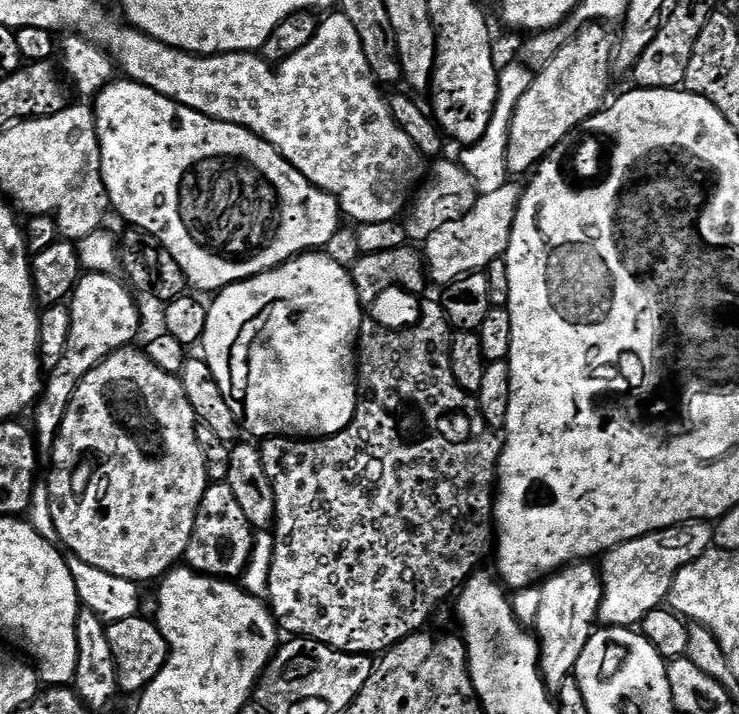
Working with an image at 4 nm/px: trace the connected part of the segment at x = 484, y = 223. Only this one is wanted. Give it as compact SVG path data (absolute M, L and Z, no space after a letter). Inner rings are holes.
M509 182L494 194L480 196L468 214L457 221L446 223L423 242L422 255L433 285L447 286L461 276L467 276L469 272L484 272L490 262L503 257L508 250L516 211L522 197L521 185L515 183Z

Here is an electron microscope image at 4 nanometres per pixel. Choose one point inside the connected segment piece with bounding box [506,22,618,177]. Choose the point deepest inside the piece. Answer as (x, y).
(564, 95)

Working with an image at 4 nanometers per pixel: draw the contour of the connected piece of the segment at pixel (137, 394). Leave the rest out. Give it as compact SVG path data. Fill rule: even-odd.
M129 346L110 354L97 368L90 370L90 374L82 378L78 390L74 390L74 398L66 410L66 418L62 418L60 433L56 436L50 453L52 473L48 476L48 496L52 499L52 524L60 535L59 543L83 562L108 574L117 575L118 578L135 582L156 582L167 576L187 557L190 534L194 534L196 511L210 483L210 463L208 464L207 458L204 457L204 448L200 445L200 436L196 433L196 428L198 429L198 421L179 375L160 369L150 359L147 351L140 349L139 352L136 346Z

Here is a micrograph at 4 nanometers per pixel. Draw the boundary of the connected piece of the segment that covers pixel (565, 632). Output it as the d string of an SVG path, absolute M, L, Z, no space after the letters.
M577 562L553 572L539 588L542 604L534 625L534 635L540 646L540 673L544 675L548 691L559 694L565 691L567 684L564 683L573 679L578 658L582 658L582 650L586 650L586 642L597 627L604 583L595 563Z

